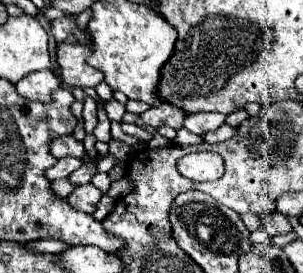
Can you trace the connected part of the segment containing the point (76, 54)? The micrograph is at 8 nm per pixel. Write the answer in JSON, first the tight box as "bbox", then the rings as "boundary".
{"bbox":[57,43,103,87],"boundary":[[[59,43],[57,45],[57,63],[63,81],[69,87],[95,87],[103,81],[101,71],[93,69],[87,63],[87,57],[93,53],[91,47],[79,43]]]}

